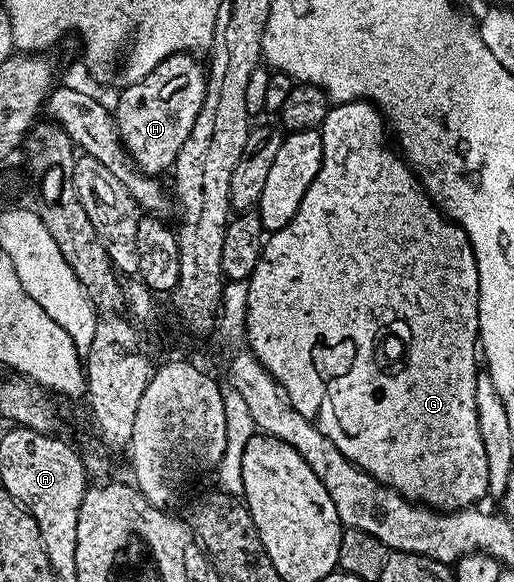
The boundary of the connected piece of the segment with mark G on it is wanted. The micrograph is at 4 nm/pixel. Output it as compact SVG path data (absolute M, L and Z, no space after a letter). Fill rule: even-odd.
M346 101L333 104L329 108L326 119L319 129L297 129L285 136L282 147L278 147L278 156L275 157L274 163L270 167L270 172L262 191L262 199L258 206L258 212L265 230L280 230L273 237L271 234L265 240L262 255L254 267L252 276L247 280L248 327L246 330L246 345L250 352L262 363L262 367L266 367L266 371L270 371L270 375L274 375L274 379L287 391L293 407L302 415L306 415L306 419L310 419L312 424L318 427L318 431L322 431L322 435L326 435L326 439L330 439L330 443L334 443L334 447L338 447L338 451L342 451L342 455L346 455L346 459L353 461L360 469L366 470L380 484L389 485L392 489L396 489L403 497L408 498L413 503L423 503L429 509L439 509L441 511L467 509L489 496L487 489L486 450L482 445L482 436L478 427L478 411L475 410L475 381L478 372L476 361L478 365L478 338L480 335L480 324L478 323L478 263L474 259L472 244L464 228L457 225L456 222L448 220L441 213L440 208L433 203L432 198L424 190L419 177L412 172L412 166L404 160L403 156L393 146L393 150L388 146L387 136L389 137L389 134L386 132L386 122L380 110L371 101ZM320 169L324 173L332 173L336 169L336 177L321 177L319 174Z

